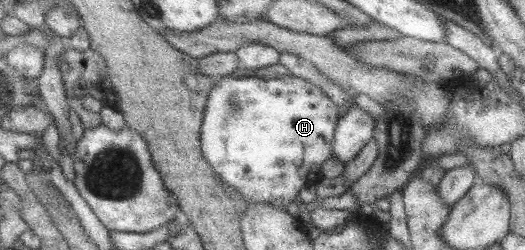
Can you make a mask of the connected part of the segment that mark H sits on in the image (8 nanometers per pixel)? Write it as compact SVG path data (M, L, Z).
M221 76L207 95L200 127L200 152L217 177L242 195L248 204L258 203L286 210L289 203L298 202L301 189L321 177L321 163L332 157L334 127L339 111L319 88L299 77Z

